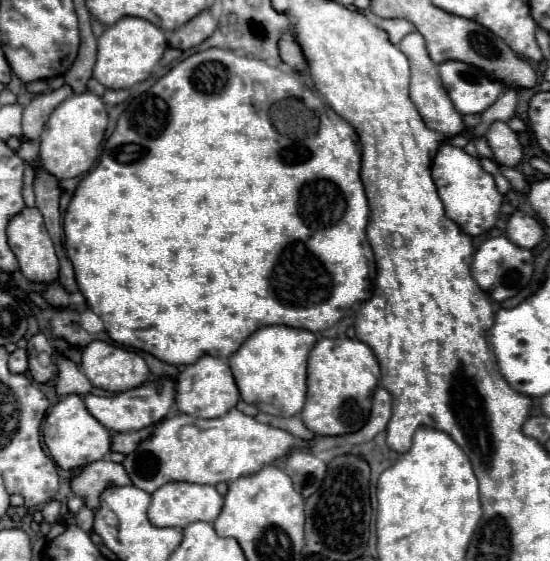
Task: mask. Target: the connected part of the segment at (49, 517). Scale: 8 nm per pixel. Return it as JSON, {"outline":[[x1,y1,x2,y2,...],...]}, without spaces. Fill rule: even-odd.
{"outline":[[48,501,48,503,44,505,44,509,42,509,42,515,44,515,44,521,46,521,48,525,56,523,56,521,60,519,60,515,62,515,62,505,60,505,60,501]]}

